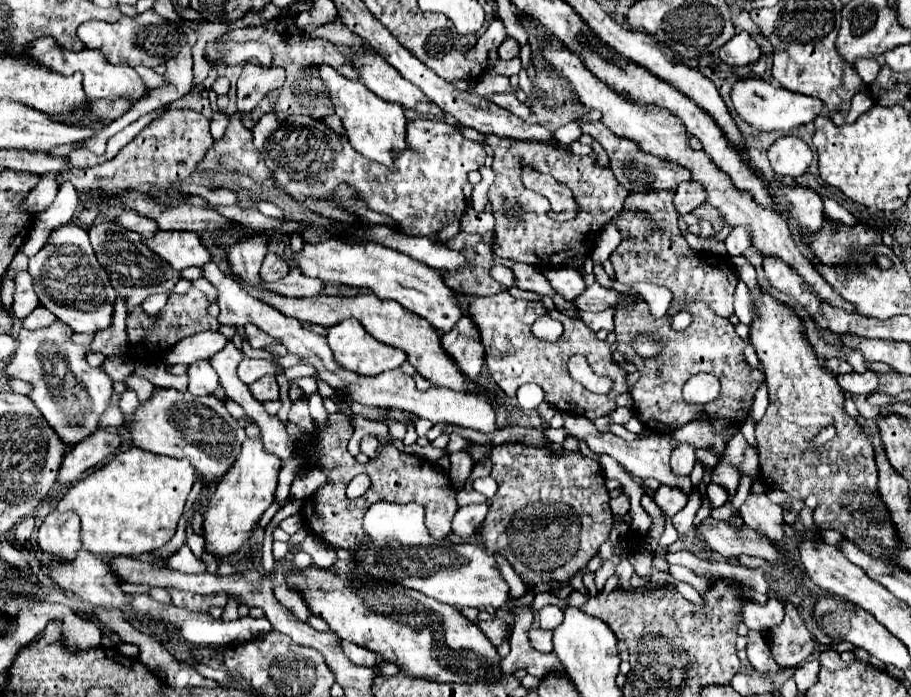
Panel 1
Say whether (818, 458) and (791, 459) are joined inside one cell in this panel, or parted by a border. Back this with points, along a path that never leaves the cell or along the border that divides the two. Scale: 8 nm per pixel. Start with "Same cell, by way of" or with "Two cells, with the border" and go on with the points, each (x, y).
Same cell, by way of (804, 460)

